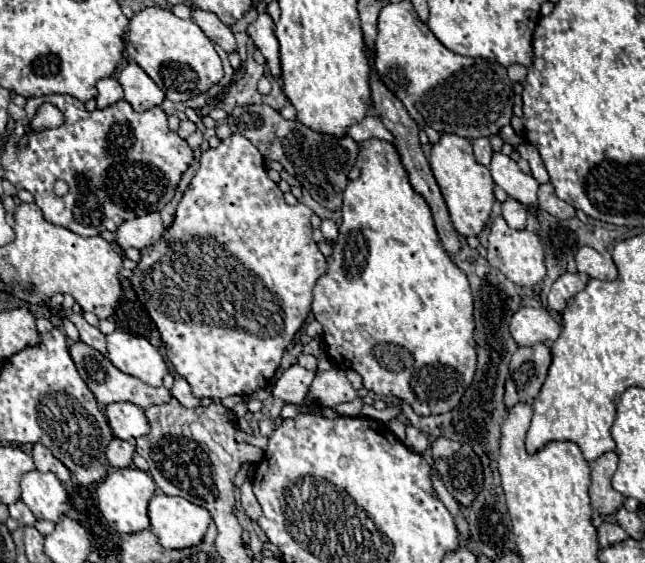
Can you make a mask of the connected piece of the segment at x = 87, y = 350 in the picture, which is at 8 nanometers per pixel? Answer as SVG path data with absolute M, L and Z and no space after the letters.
M74 342L70 346L70 356L80 372L80 376L84 378L84 382L88 384L88 388L92 390L92 394L96 396L96 400L102 404L102 406L108 406L112 402L132 402L136 406L140 406L142 410L146 410L148 406L154 406L154 404L164 404L172 398L170 390L160 386L160 388L154 388L154 386L148 386L144 382L140 382L138 378L130 376L130 374L124 374L120 372L106 356L102 356L98 350L94 350L92 346L84 344L84 342Z

